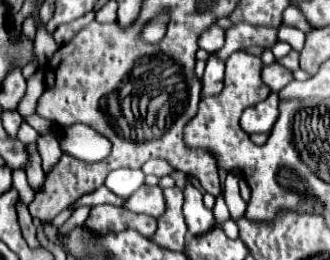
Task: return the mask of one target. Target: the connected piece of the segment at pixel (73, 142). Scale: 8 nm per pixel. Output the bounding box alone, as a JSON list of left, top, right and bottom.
[57,125,111,163]

